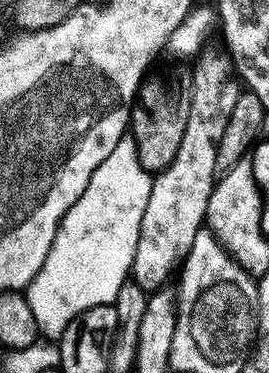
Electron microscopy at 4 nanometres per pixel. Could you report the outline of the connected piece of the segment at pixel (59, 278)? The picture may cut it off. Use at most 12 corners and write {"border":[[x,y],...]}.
{"border":[[130,136],[24,291],[43,339],[117,303],[152,176]]}

